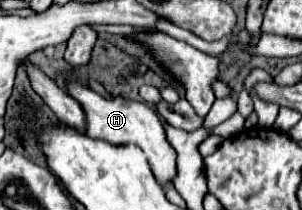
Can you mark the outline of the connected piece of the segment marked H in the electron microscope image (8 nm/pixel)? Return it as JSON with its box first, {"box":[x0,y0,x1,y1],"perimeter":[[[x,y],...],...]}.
{"box":[66,81,176,187],"perimeter":[[[68,81],[66,93],[82,105],[82,111],[86,113],[86,135],[88,137],[104,139],[112,145],[126,145],[126,143],[138,145],[144,151],[158,183],[162,187],[172,183],[172,179],[176,175],[176,153],[170,147],[170,143],[166,141],[162,121],[150,105],[144,105],[142,101],[134,101],[134,99],[122,97],[122,95],[100,95],[80,81]]]}

